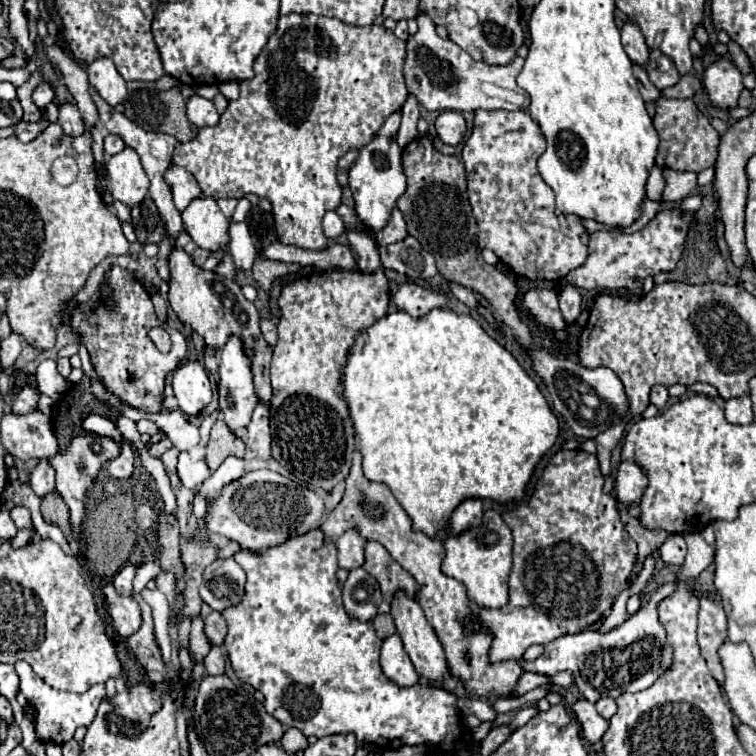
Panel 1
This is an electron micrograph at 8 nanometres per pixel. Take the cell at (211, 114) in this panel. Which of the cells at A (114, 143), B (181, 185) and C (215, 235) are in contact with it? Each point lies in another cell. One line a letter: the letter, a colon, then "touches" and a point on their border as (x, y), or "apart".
A: apart
B: apart
C: apart

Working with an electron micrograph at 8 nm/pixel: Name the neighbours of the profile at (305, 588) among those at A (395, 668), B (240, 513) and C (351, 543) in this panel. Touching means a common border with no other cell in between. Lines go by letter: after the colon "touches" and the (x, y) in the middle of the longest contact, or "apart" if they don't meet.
A: touches (386, 675)
B: touches (282, 542)
C: touches (337, 555)

